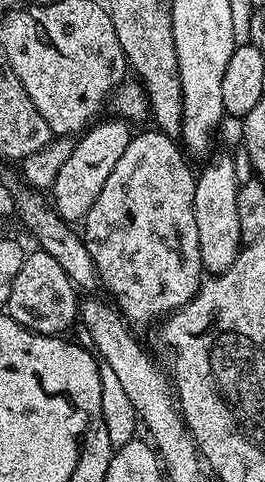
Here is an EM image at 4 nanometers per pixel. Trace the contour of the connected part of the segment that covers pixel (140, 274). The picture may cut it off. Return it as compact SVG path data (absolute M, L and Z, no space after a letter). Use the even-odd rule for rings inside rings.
M156 130L141 132L130 139L123 158L115 162L115 170L107 177L95 206L83 221L83 239L97 267L98 281L117 296L116 307L130 325L160 321L170 312L184 306L203 283L199 254L199 229L195 226L195 186L197 177L189 169L186 153L176 139Z

